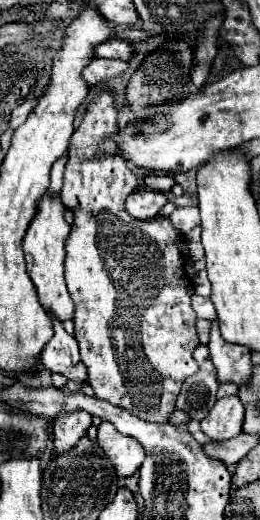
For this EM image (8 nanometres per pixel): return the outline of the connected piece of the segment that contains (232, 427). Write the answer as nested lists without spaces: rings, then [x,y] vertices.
[[[237,395],[217,399],[209,415],[201,421],[201,431],[211,439],[231,439],[243,429],[243,403]]]

